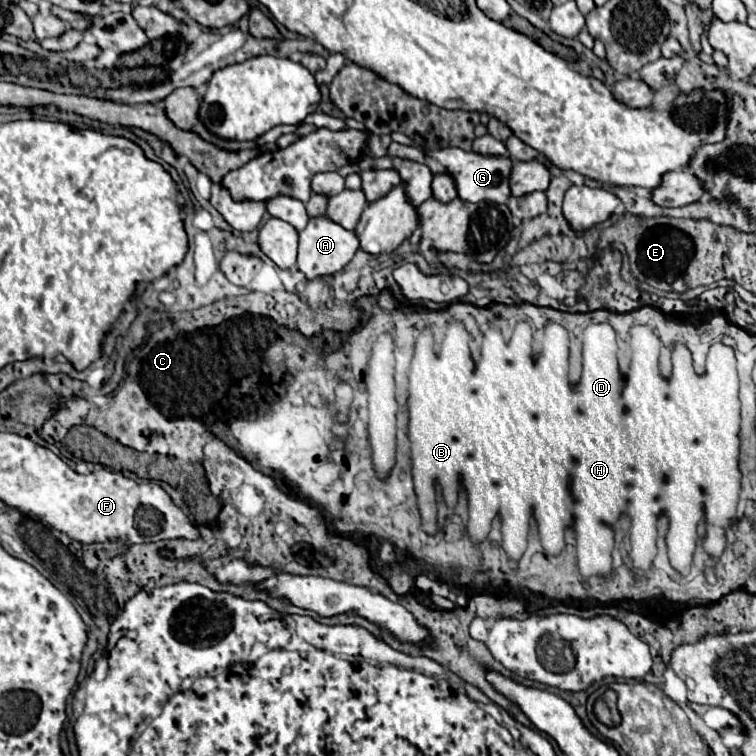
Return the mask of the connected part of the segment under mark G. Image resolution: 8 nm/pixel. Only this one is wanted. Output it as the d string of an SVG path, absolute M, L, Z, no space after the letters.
M392 143L388 149L390 155L398 155L404 159L412 159L418 163L424 163L432 169L432 173L452 173L458 189L458 197L462 201L478 203L478 201L490 201L490 203L506 203L510 193L510 173L512 173L512 159L500 157L500 155L480 155L474 151L462 151L462 149L440 149L440 151L426 151L422 153L418 147L404 147L398 143Z

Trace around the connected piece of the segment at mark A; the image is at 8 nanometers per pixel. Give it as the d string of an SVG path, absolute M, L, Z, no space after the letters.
M328 215L312 217L306 225L306 229L300 231L298 269L308 279L316 279L320 275L332 275L332 273L344 269L352 261L358 247L360 247L360 239L356 237L356 231L348 231L342 225L336 225L336 221L332 221Z

